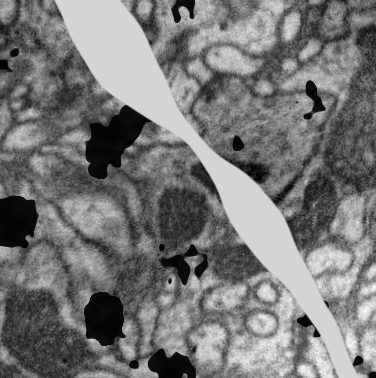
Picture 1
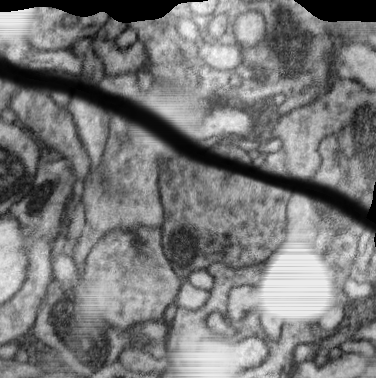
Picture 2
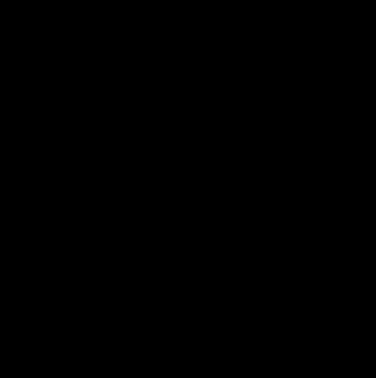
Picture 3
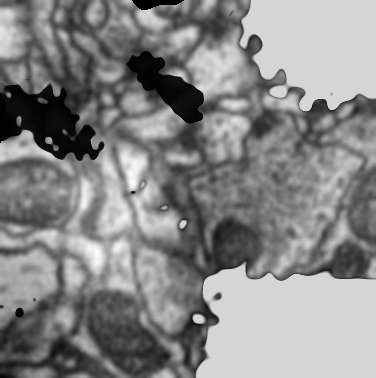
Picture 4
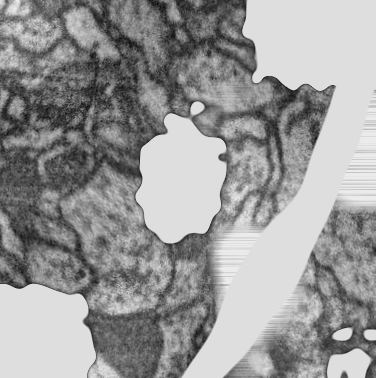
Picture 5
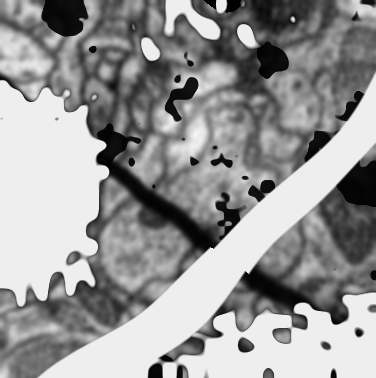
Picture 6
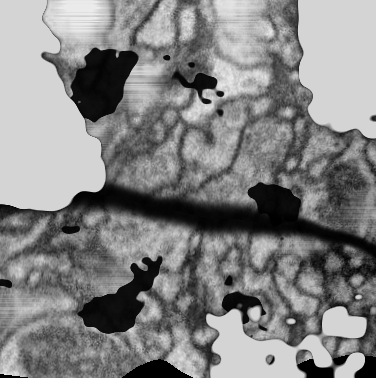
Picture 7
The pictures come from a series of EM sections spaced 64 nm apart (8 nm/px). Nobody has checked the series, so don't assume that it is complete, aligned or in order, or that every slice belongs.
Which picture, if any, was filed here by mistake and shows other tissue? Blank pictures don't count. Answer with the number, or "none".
5

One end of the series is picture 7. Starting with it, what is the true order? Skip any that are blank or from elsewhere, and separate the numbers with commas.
7, 6, 2, 4, 1

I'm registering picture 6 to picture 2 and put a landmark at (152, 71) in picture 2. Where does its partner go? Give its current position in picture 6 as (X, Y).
(143, 13)

